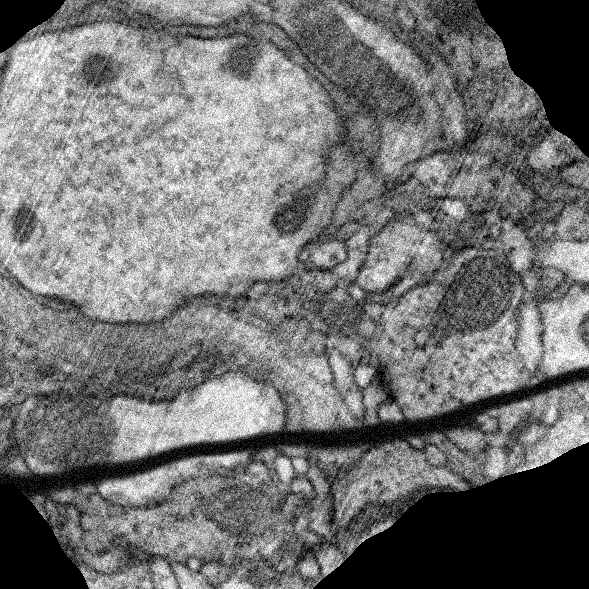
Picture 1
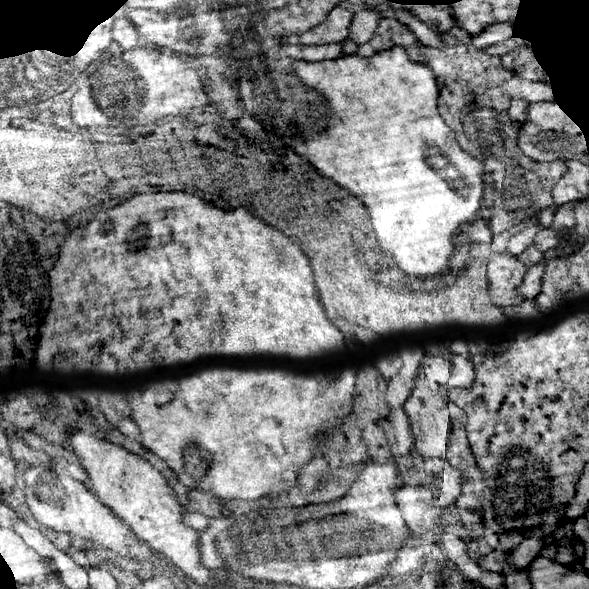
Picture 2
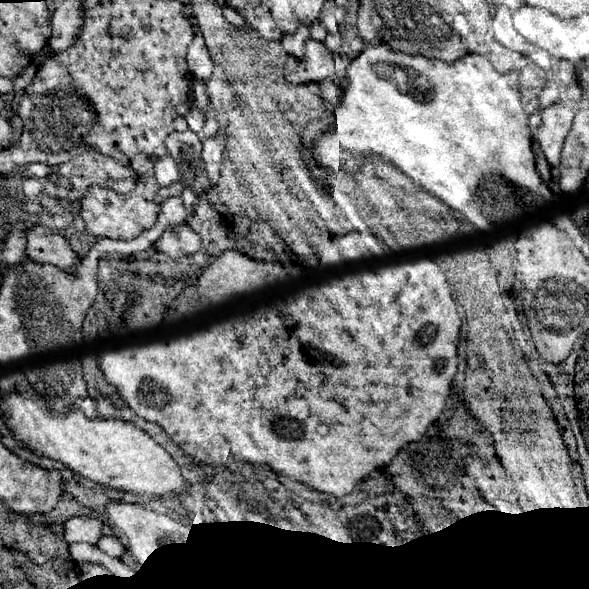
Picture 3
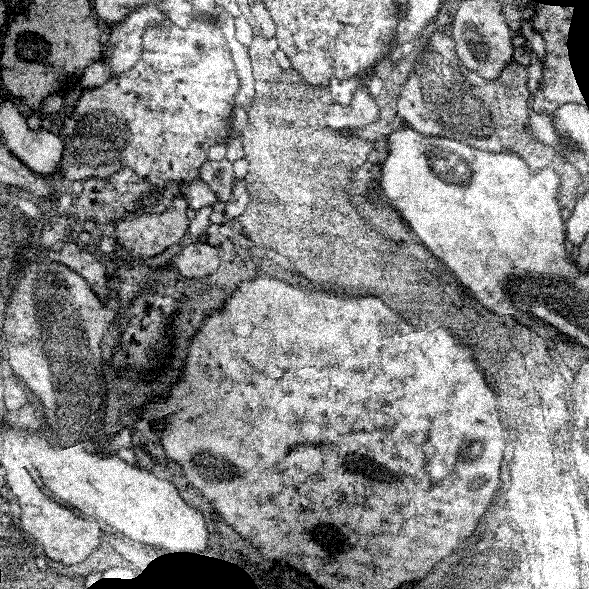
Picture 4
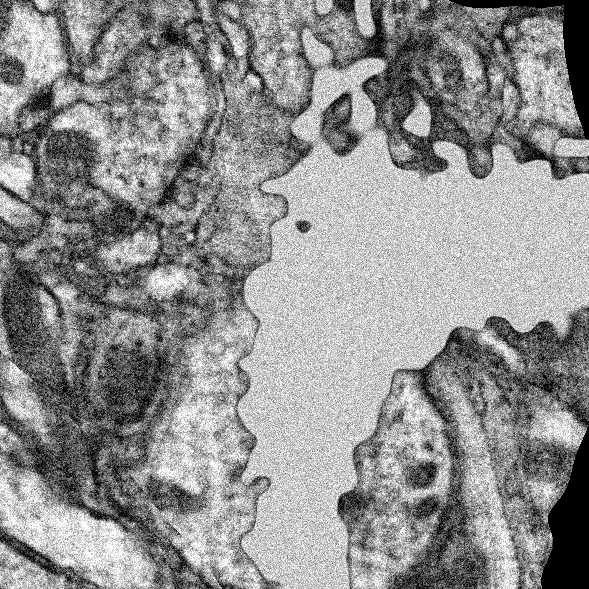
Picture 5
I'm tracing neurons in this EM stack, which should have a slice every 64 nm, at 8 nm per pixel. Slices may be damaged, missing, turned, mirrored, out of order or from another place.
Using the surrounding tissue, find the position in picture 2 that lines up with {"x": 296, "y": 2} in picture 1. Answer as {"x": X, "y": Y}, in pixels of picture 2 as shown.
{"x": 206, "y": 549}

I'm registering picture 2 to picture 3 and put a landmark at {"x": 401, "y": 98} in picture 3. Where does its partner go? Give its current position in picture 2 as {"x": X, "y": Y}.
{"x": 418, "y": 168}

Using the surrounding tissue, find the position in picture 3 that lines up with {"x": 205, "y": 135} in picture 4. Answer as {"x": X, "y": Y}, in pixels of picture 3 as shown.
{"x": 164, "y": 106}

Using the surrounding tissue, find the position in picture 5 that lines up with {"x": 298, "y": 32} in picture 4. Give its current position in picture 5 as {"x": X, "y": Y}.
{"x": 269, "y": 50}

